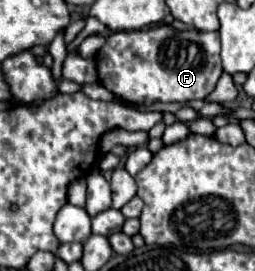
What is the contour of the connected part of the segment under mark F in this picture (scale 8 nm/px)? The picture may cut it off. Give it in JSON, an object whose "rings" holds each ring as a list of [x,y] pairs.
{"rings":[[[171,26],[113,32],[95,58],[97,82],[137,104],[203,100],[223,74],[219,50],[219,32],[179,32]]]}

